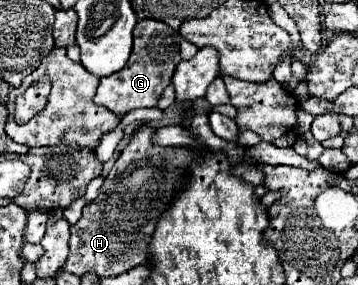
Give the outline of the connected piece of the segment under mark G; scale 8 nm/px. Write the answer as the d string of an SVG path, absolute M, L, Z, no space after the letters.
M145 19L135 25L133 37L135 37L135 43L133 43L133 53L129 57L129 65L125 65L121 73L113 73L113 77L103 77L93 97L97 105L105 105L117 117L123 117L125 113L139 107L153 107L161 97L163 89L171 83L173 71L179 63L181 37L177 31L169 29L169 25L161 21Z

